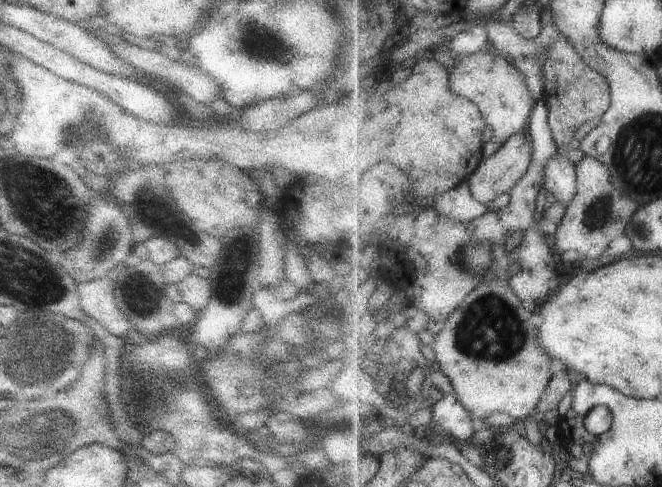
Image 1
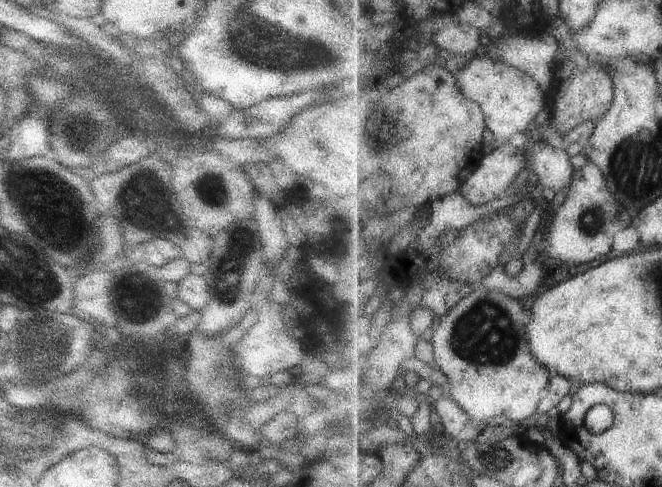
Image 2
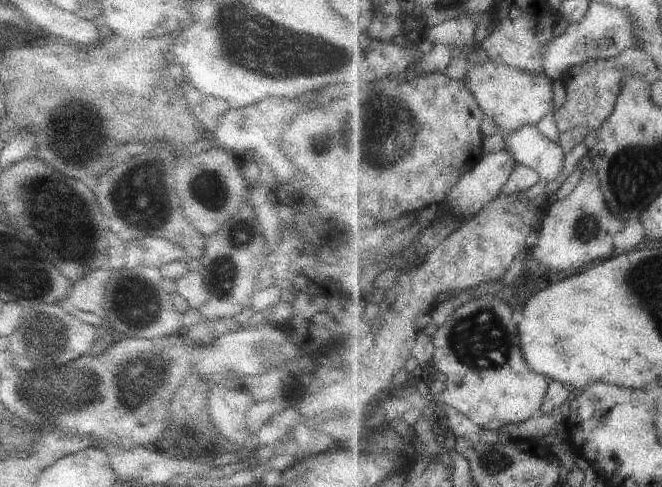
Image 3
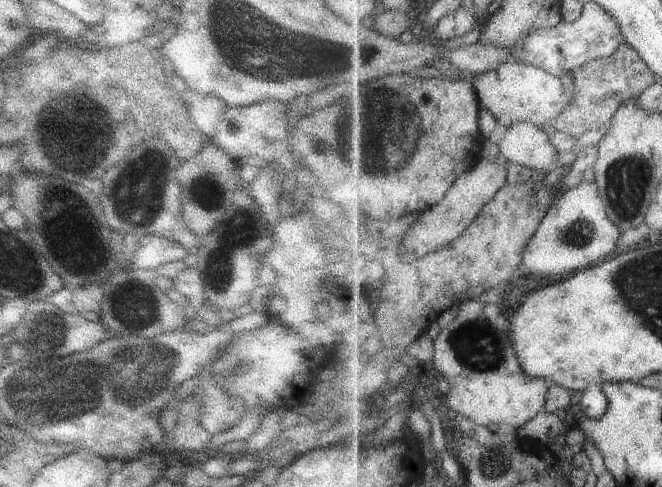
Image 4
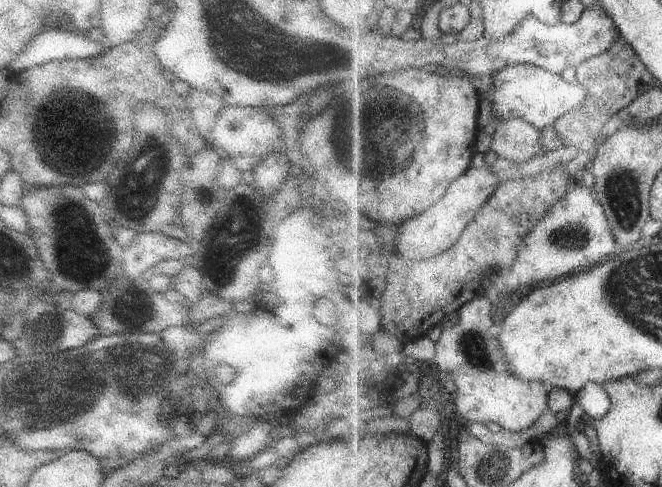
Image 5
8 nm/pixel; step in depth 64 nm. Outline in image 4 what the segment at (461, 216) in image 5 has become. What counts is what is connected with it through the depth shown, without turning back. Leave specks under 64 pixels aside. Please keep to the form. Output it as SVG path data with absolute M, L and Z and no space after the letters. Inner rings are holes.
M483 158L472 170L468 170L454 183L453 188L436 206L415 217L417 221L405 233L404 253L409 251L424 257L458 240L465 233L466 228L478 218L486 204L508 182L507 168L498 159Z

